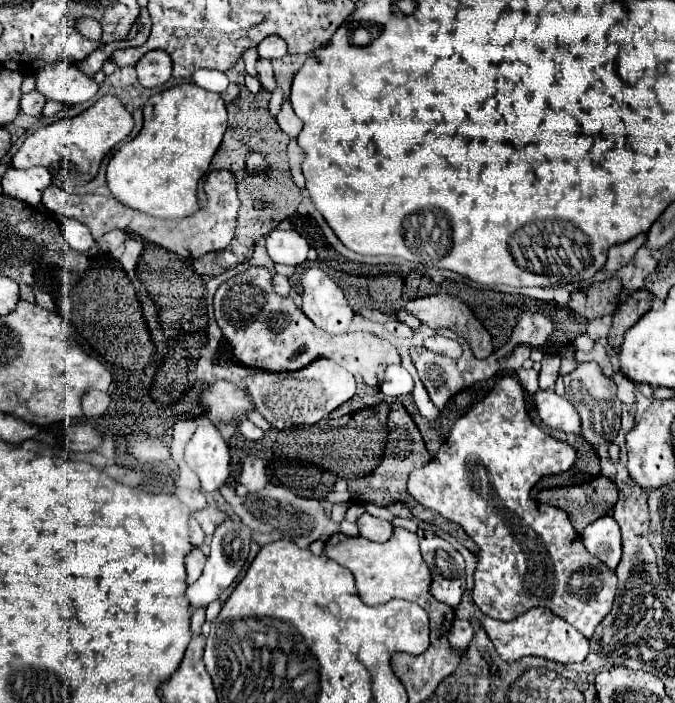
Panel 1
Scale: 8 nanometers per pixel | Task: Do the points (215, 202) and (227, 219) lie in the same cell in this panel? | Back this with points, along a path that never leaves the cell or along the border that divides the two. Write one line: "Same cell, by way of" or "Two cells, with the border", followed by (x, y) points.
Same cell, by way of (221, 211)

